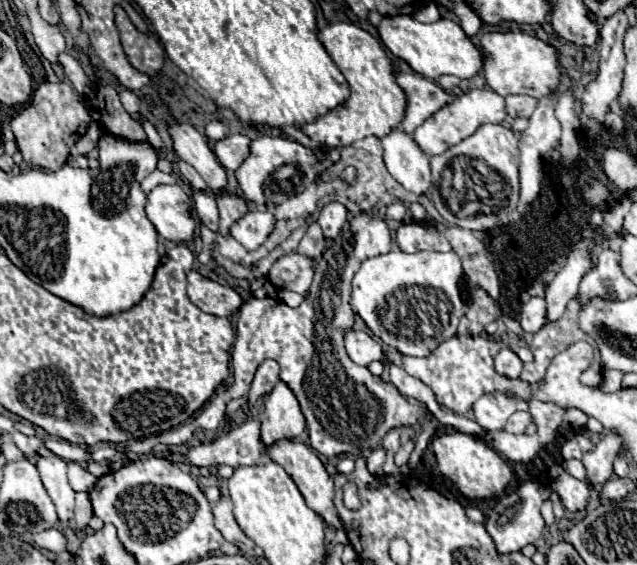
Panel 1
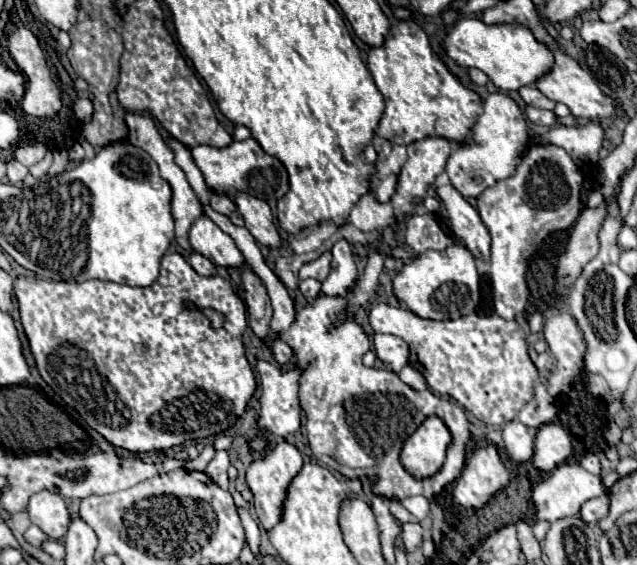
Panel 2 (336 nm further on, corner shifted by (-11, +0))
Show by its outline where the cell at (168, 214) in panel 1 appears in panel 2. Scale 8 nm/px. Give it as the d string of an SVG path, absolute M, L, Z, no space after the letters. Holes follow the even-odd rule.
M199 216L189 228L189 244L195 252L209 258L215 266L241 266L243 254L233 238L225 234L211 218Z

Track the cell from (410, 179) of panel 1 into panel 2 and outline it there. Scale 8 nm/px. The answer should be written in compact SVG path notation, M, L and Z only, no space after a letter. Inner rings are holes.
M437 186L437 194L449 212L449 220L457 238L471 250L473 256L481 260L489 260L489 244L491 236L485 224L479 218L479 212L451 186Z

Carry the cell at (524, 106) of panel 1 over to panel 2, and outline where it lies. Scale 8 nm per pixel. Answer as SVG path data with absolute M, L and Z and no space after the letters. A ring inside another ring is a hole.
M523 86L519 90L519 96L525 100L525 104L535 106L535 108L545 108L545 110L553 110L555 102L549 100L547 96L543 96L535 86Z

